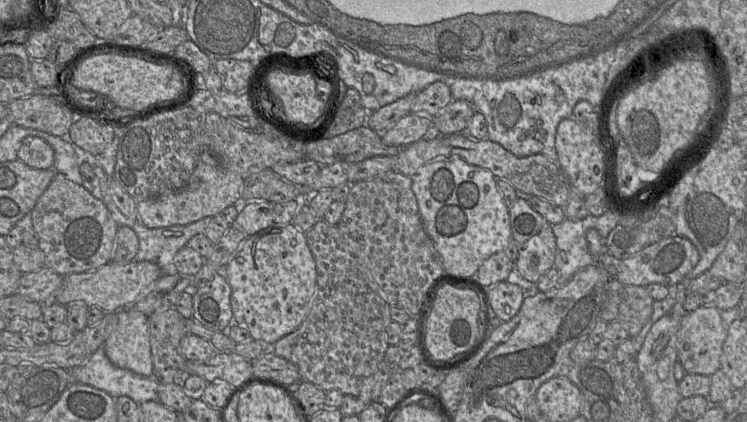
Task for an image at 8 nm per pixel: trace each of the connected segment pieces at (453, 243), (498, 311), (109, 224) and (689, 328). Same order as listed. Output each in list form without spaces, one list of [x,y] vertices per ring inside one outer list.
[[[449,156],[426,163],[411,179],[425,230],[441,257],[445,273],[474,276],[485,260],[505,250],[512,238],[509,209],[497,186],[496,177],[489,170],[469,164],[459,156]]]
[[[501,281],[491,287],[487,287],[489,308],[492,308],[500,321],[508,322],[520,310],[524,293],[522,288],[507,281]]]
[[[64,174],[55,177],[31,211],[45,267],[61,276],[95,270],[111,261],[118,224],[105,204]]]
[[[701,305],[692,312],[687,312],[677,331],[677,357],[684,367],[686,374],[711,376],[721,367],[720,357],[727,336],[721,311],[715,306]]]

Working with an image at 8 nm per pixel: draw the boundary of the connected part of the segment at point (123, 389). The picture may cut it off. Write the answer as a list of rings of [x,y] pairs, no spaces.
[[[100,346],[89,359],[71,369],[76,382],[105,391],[113,398],[127,396],[138,404],[158,400],[158,380],[115,366]]]

